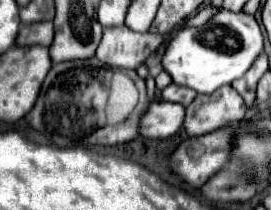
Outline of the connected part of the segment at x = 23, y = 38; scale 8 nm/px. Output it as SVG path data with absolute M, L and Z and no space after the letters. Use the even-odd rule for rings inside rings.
M41 21L41 23L31 23L31 25L21 25L21 31L17 35L17 45L27 47L27 45L51 45L53 43L53 21Z

